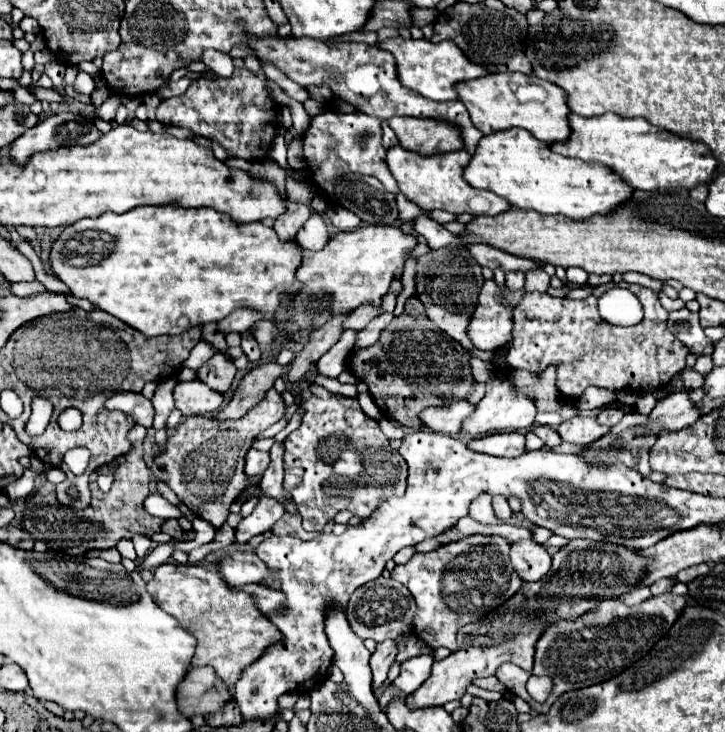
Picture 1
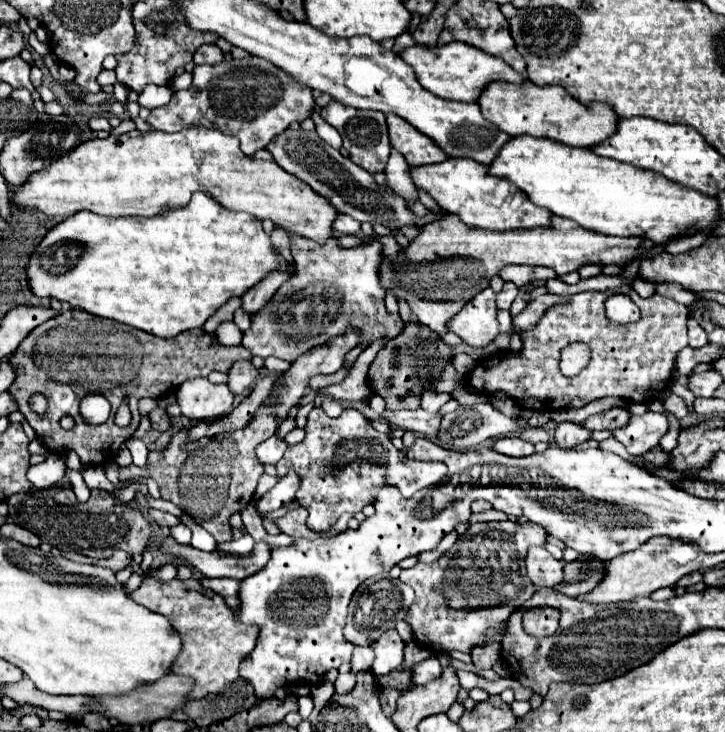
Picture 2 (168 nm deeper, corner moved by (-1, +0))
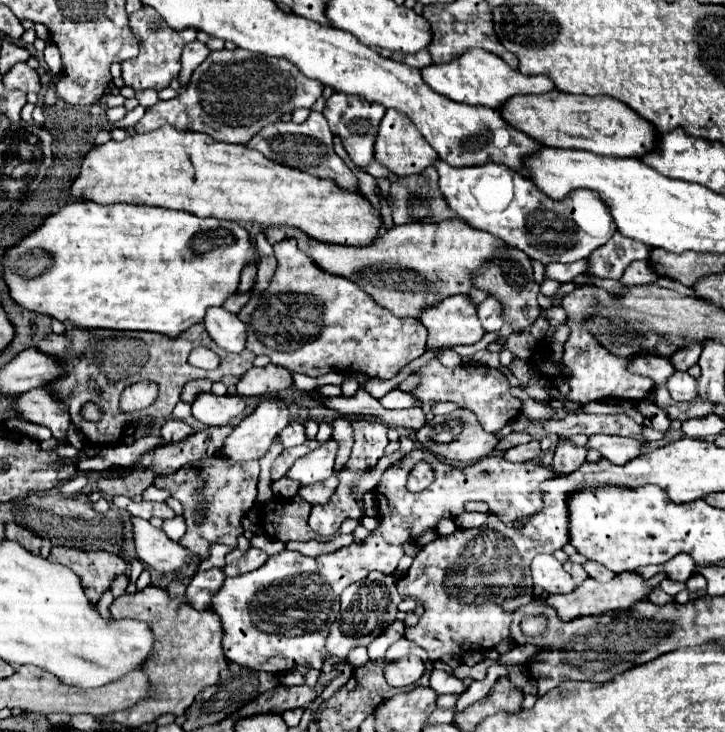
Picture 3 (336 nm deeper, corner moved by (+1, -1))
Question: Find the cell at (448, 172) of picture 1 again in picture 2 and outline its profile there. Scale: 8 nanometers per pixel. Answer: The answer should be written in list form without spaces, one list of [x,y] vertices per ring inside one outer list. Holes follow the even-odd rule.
[[[456,157],[442,163],[420,165],[408,169],[410,179],[416,187],[424,189],[442,209],[458,215],[464,223],[480,229],[508,231],[508,229],[532,229],[534,225],[550,225],[550,211],[540,209],[520,193],[508,181],[498,181],[498,177],[488,177],[488,167],[468,159]]]

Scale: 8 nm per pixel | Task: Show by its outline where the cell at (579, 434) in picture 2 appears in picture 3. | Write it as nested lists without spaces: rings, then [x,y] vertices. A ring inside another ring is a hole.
[[[560,440],[558,442],[558,448],[556,448],[556,454],[554,454],[554,460],[550,464],[550,470],[556,474],[556,476],[566,476],[566,474],[572,474],[574,470],[578,470],[584,462],[586,462],[586,450],[580,448],[580,446],[574,446],[570,444],[568,440]]]

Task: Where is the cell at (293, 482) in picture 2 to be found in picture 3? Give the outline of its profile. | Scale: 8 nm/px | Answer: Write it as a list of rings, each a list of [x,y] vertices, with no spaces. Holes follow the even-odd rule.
[[[328,440],[320,448],[298,458],[294,466],[288,470],[288,476],[300,480],[302,486],[312,484],[312,482],[322,482],[330,478],[334,472],[336,452],[338,452],[338,444],[334,440]]]

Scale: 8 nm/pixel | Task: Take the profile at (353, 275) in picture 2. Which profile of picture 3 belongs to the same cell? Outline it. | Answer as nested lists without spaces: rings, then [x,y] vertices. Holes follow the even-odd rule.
[[[282,240],[274,244],[274,256],[278,268],[268,288],[250,298],[248,304],[238,312],[238,318],[248,330],[248,350],[254,354],[268,352],[266,356],[272,360],[272,364],[306,376],[322,376],[328,372],[360,372],[368,378],[392,380],[404,366],[426,352],[426,328],[418,318],[398,318],[386,308],[378,306],[366,292],[354,286],[354,282],[322,272],[318,266],[306,260],[306,254],[294,240]]]

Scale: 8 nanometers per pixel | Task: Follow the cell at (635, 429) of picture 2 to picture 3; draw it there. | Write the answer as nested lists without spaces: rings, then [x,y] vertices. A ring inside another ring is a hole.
[[[594,434],[588,438],[586,444],[588,450],[598,450],[602,458],[614,462],[616,466],[626,464],[630,458],[636,458],[638,454],[646,452],[646,446],[634,438],[622,438],[622,436],[606,436],[606,434]]]

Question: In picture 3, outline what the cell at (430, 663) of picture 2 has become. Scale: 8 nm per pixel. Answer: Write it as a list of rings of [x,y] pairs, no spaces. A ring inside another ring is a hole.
[[[434,670],[430,676],[430,686],[436,694],[462,694],[466,692],[466,684],[458,678],[454,678],[452,674],[444,672],[444,670]]]

